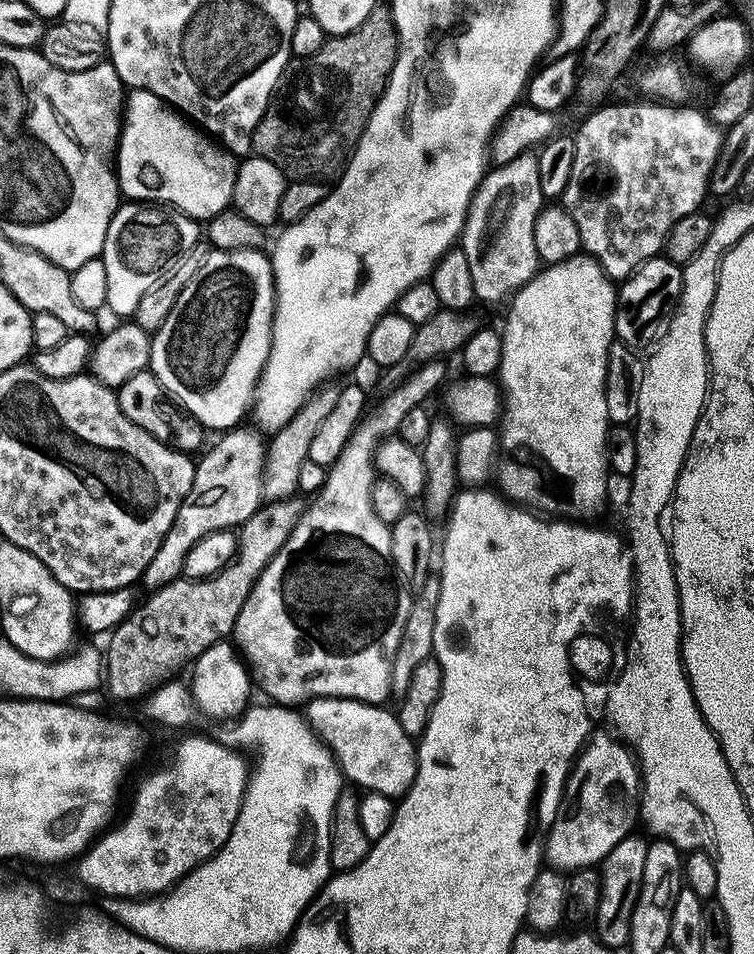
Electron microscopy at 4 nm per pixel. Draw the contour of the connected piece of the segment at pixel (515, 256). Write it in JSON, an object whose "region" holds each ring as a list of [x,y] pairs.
{"region":[[[529,154],[501,168],[493,167],[485,176],[472,199],[462,237],[480,304],[507,305],[536,279],[542,265],[538,246],[534,246],[534,226],[545,207],[539,155]]]}

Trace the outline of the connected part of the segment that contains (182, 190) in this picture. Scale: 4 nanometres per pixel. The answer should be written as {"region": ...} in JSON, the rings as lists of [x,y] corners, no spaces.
{"region":[[[139,90],[133,91],[127,97],[124,133],[120,136],[118,153],[120,195],[125,201],[167,206],[191,220],[207,222],[233,207],[237,171],[237,157],[209,139],[197,125],[189,122],[163,100]]]}

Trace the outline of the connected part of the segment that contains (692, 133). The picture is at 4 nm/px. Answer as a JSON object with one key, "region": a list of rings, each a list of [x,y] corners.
{"region":[[[644,102],[648,104],[616,104],[610,108],[601,107],[584,125],[580,133],[575,133],[576,153],[574,154],[574,174],[570,174],[570,186],[564,191],[562,206],[578,222],[578,234],[582,234],[582,249],[587,255],[599,264],[601,270],[611,278],[613,282],[625,282],[644,264],[659,257],[664,250],[664,244],[668,241],[670,230],[682,222],[690,214],[701,211],[705,207],[704,199],[709,199],[712,186],[714,166],[722,154],[725,133],[719,124],[715,124],[707,115],[700,112],[687,112],[684,106],[673,106],[663,102]]]}

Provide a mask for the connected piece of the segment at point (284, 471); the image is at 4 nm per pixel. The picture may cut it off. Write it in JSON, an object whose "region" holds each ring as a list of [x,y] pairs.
{"region":[[[325,386],[304,403],[302,410],[282,431],[271,437],[264,461],[264,499],[268,502],[293,499],[300,492],[299,478],[302,466],[313,459],[312,447],[320,436],[320,431],[328,424],[328,419],[342,406],[341,389],[336,386]]]}

